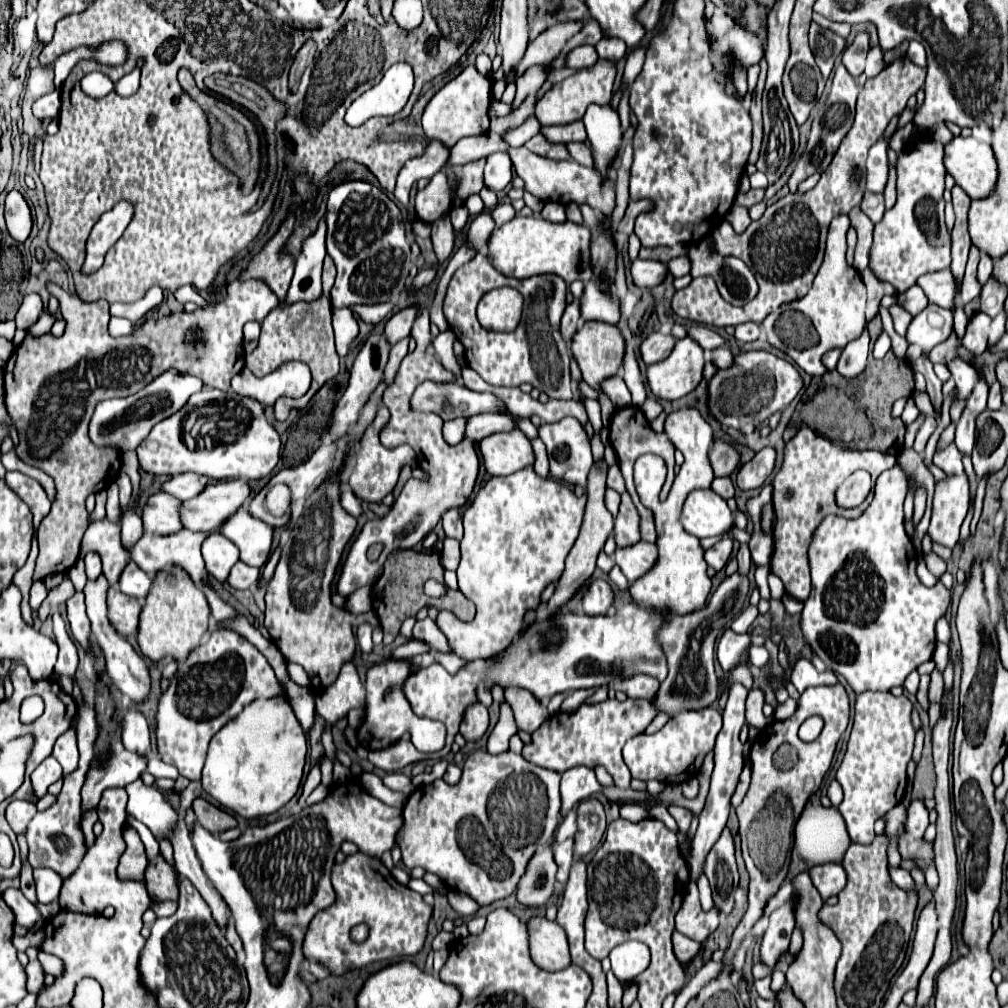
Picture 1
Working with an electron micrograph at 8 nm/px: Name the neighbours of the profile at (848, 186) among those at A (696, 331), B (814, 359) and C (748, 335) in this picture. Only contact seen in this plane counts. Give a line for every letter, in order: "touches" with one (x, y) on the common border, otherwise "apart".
A: touches (704, 325)
B: touches (817, 271)
C: touches (748, 321)

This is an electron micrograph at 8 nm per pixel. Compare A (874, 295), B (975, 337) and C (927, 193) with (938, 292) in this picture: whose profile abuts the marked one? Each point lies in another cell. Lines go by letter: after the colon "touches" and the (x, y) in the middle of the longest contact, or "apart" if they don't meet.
A: apart
B: apart
C: touches (931, 272)

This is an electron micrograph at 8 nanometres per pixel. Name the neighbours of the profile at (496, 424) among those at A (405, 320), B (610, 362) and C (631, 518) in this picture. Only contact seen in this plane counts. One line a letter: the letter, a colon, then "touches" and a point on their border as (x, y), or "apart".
A: apart
B: apart
C: apart

